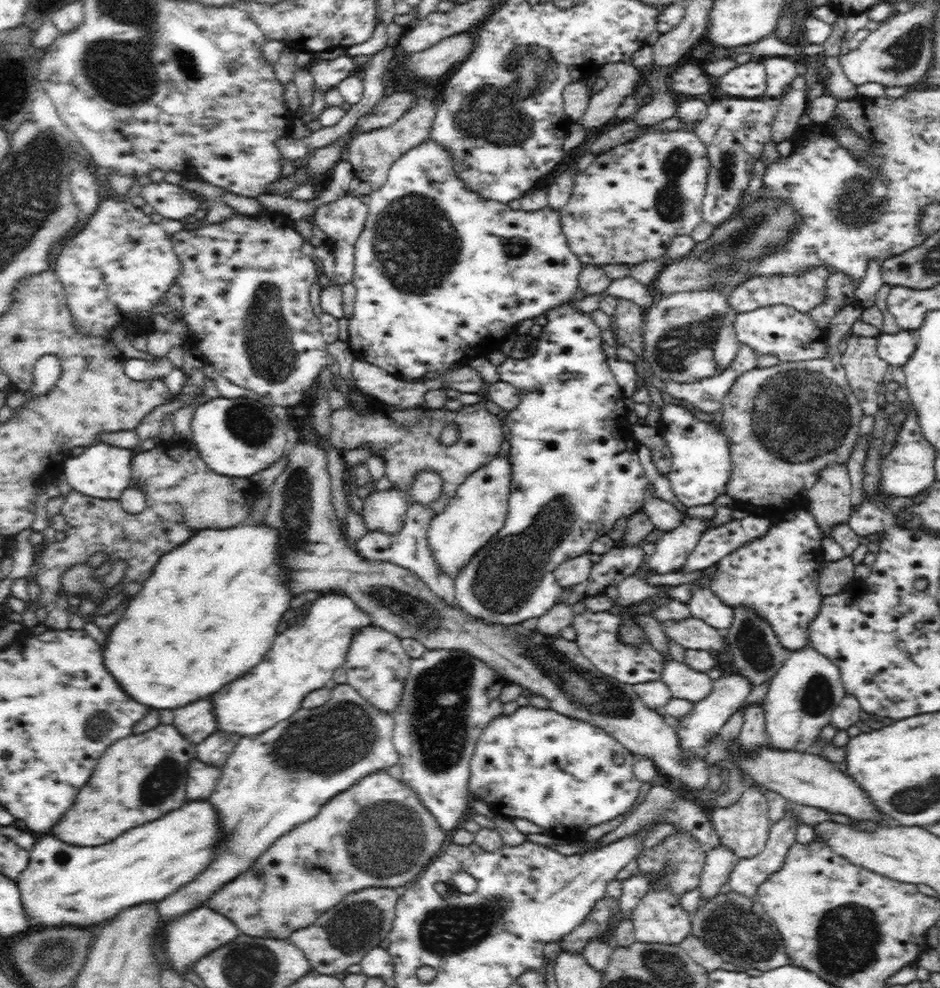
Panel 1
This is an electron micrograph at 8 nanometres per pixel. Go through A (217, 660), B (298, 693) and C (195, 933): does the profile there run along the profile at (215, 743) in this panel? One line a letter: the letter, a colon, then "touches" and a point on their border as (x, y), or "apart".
A: apart
B: touches (229, 733)
C: apart

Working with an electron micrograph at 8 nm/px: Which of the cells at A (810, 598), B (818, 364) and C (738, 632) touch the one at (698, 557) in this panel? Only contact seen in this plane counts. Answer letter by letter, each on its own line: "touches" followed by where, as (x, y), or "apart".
A: touches (743, 542)
B: touches (759, 515)
C: apart

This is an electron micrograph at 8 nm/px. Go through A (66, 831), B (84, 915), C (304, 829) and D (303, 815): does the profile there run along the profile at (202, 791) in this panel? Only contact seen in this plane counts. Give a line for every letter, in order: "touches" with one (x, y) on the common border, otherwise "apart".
A: touches (186, 778)
B: touches (196, 799)
C: apart
D: touches (218, 782)

